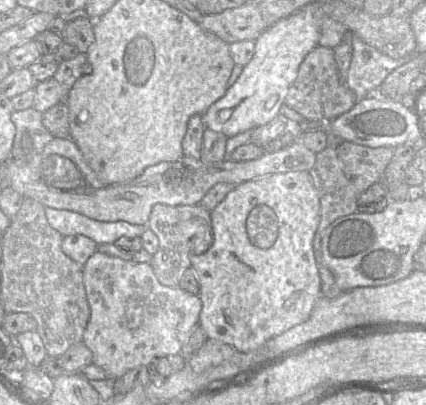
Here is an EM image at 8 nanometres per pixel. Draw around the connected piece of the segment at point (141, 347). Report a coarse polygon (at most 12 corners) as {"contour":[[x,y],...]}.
{"contour":[[150,263],[83,266],[82,342],[117,379],[180,354],[199,296]]}

